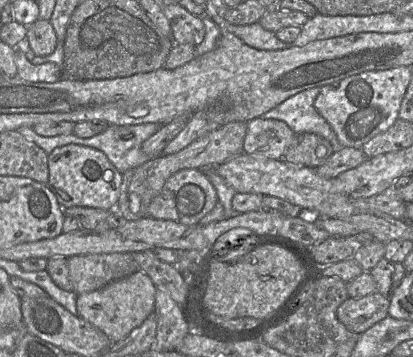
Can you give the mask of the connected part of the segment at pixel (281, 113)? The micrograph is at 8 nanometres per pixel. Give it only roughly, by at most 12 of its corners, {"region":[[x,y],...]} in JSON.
{"region":[[321,88],[294,96],[260,116],[285,122],[342,147],[314,102]]}

